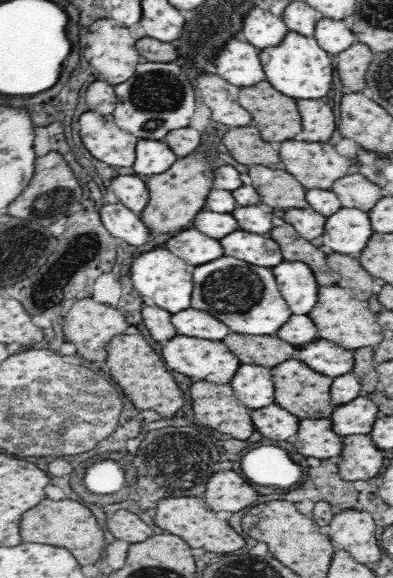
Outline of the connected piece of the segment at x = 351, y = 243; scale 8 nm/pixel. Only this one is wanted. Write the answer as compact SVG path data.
M340 208L326 218L323 246L358 259L373 233L370 222L367 212L358 208Z

